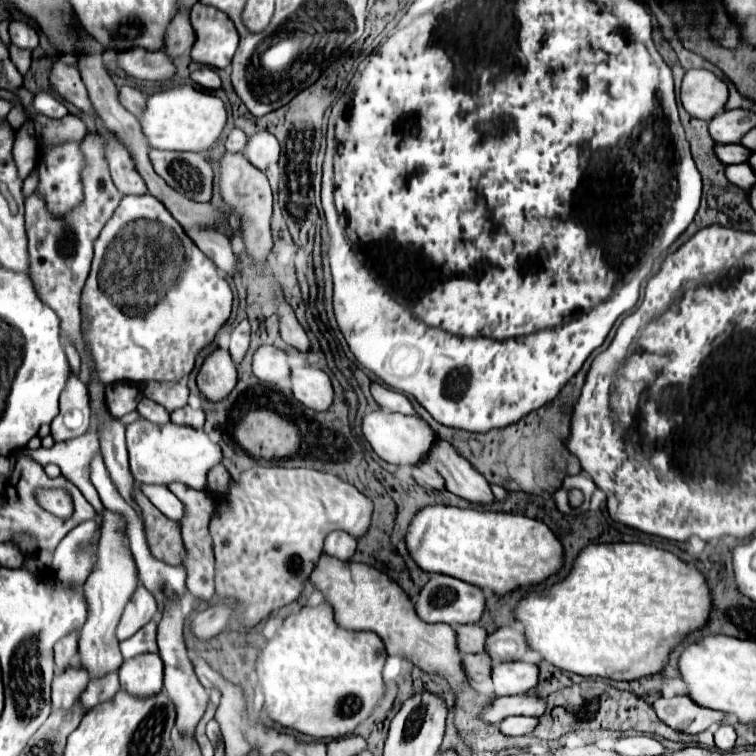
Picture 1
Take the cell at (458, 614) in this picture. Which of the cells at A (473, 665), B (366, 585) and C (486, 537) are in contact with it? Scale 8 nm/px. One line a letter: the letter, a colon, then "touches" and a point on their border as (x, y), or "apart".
A: apart
B: touches (428, 621)
C: touches (460, 579)

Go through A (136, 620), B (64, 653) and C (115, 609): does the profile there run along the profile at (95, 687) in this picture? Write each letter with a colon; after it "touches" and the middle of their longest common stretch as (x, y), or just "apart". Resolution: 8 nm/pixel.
A: apart
B: apart
C: touches (104, 675)

